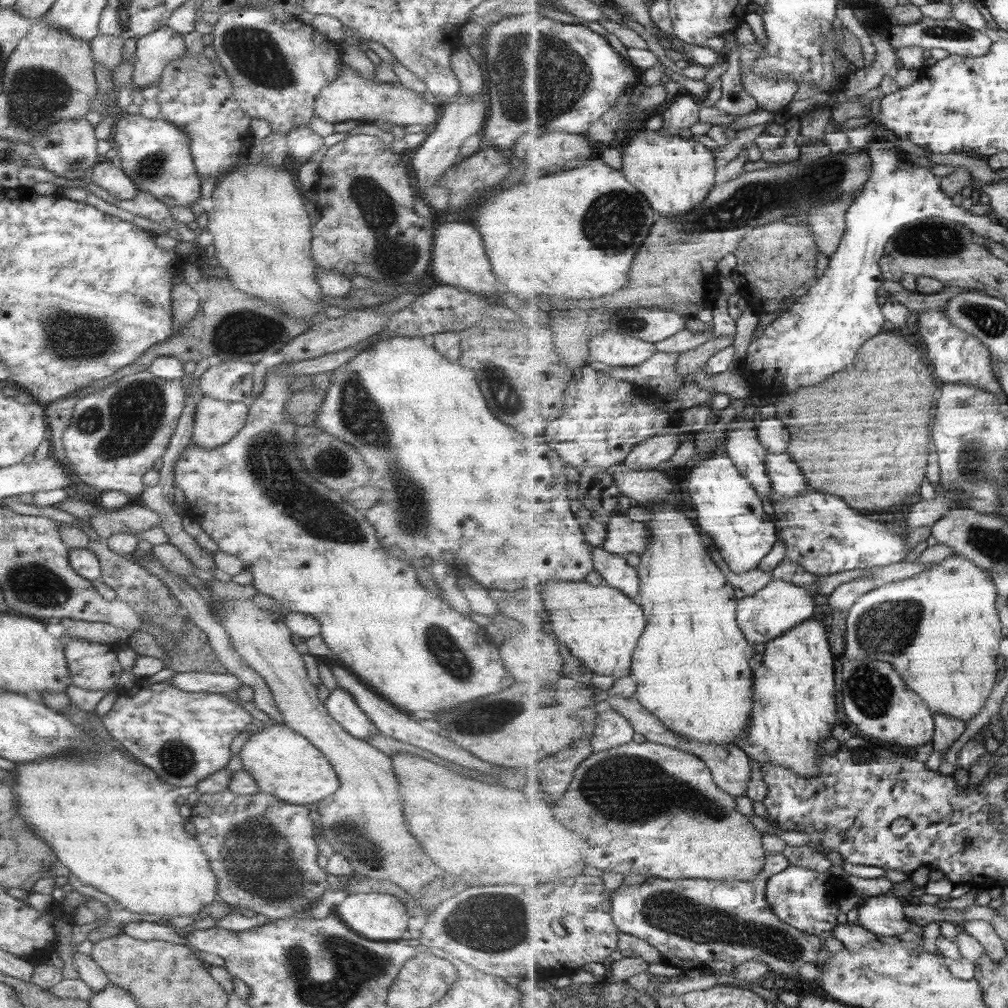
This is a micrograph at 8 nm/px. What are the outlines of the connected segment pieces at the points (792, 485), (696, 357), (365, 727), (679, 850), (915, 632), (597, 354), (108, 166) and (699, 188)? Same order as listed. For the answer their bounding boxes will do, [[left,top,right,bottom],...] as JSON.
[[765,453,811,497],[676,336,733,376],[323,689,377,742],[552,740,766,881],[846,554,1004,724],[590,332,657,367],[89,159,137,200],[621,129,715,217]]

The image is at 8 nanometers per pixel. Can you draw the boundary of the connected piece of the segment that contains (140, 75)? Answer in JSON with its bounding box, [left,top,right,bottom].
[129,27,186,90]

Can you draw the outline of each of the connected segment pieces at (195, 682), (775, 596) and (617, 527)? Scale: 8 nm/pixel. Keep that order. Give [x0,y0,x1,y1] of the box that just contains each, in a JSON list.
[[165,671,242,695],[737,579,821,644],[602,514,652,556]]

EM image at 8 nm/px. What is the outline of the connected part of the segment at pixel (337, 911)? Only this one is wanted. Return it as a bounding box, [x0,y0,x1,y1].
[332,892,408,941]

